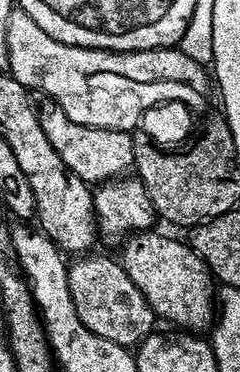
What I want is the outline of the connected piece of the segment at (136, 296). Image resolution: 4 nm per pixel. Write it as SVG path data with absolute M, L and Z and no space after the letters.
M90 252L68 266L68 286L72 302L76 304L76 312L84 324L96 336L104 340L112 340L112 344L120 344L127 348L137 347L138 343L155 333L156 315L144 300L140 288L128 280L128 272L124 272L121 261L105 258L99 252Z

